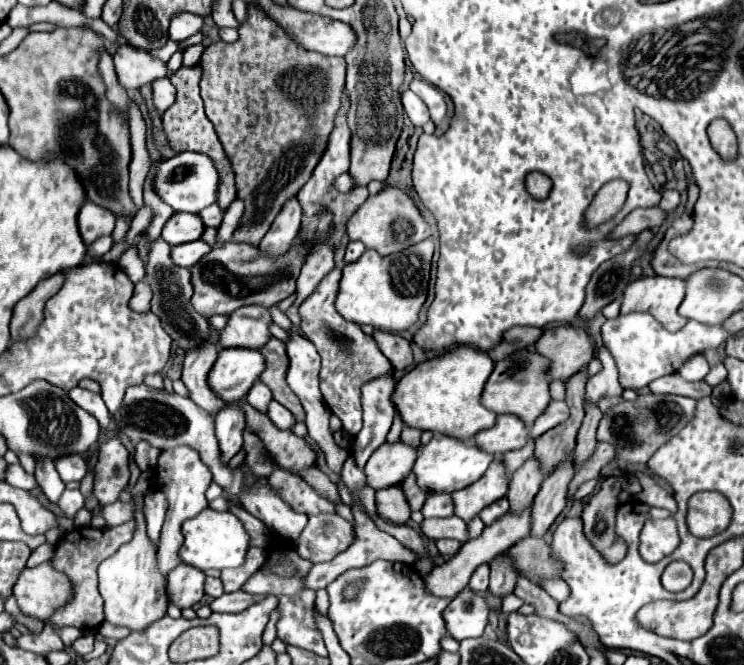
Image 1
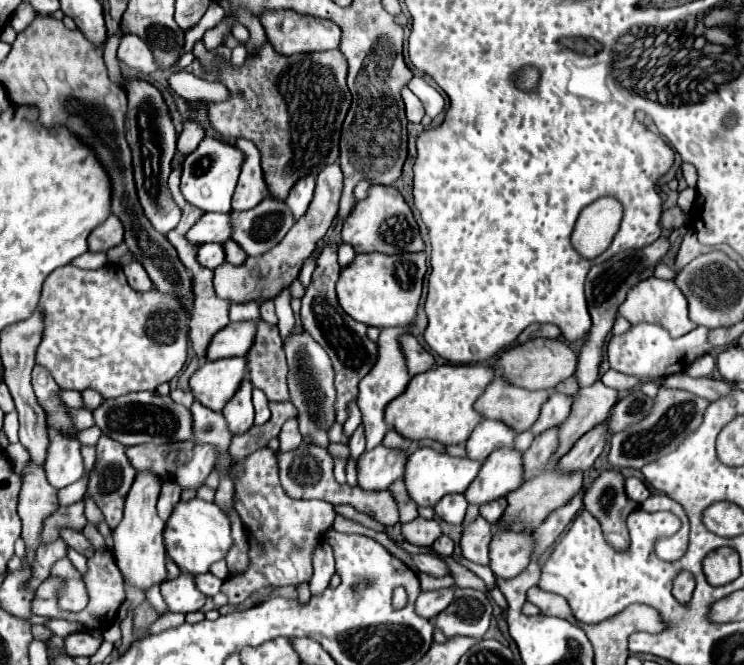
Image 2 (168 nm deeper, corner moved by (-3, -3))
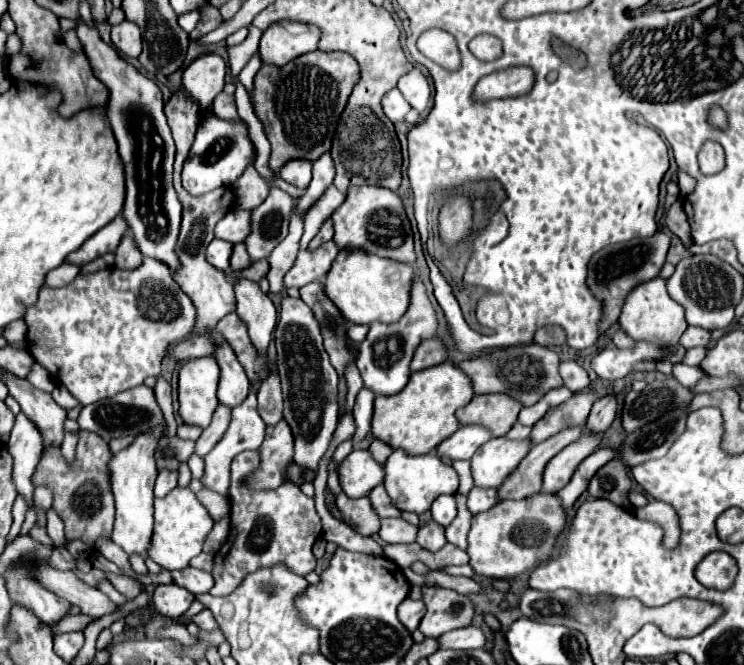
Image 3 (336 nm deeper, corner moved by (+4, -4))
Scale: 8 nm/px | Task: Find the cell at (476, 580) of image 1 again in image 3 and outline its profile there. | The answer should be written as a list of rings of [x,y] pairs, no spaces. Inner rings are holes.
[[[454,494],[456,498],[456,506],[458,506],[458,514],[456,518],[452,520],[452,524],[446,528],[446,538],[448,542],[452,542],[454,546],[466,550],[468,542],[466,542],[466,536],[468,536],[468,530],[470,530],[470,520],[472,520],[472,512],[468,512],[468,506],[466,506],[466,496],[464,494]]]

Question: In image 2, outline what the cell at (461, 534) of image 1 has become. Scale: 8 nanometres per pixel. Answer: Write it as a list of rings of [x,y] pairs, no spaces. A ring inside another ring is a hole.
[[[423,517],[413,519],[411,523],[401,525],[403,533],[405,533],[405,541],[411,545],[419,545],[419,547],[431,547],[435,543],[435,539],[439,539],[439,535],[443,535],[443,529],[439,525],[439,521],[427,521]]]

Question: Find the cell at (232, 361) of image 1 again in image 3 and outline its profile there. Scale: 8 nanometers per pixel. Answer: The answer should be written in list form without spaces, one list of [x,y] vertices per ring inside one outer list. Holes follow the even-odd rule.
[[[196,358],[180,366],[178,372],[178,402],[180,418],[184,424],[206,428],[212,420],[212,414],[218,406],[216,388],[218,388],[220,368],[214,358]]]

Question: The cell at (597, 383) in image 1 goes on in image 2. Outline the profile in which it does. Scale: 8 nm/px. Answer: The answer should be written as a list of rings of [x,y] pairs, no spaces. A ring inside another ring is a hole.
[[[601,381],[593,383],[591,387],[583,387],[583,391],[579,389],[575,407],[571,409],[567,423],[559,427],[559,449],[555,453],[555,459],[563,457],[579,437],[583,437],[595,425],[603,423],[617,399],[619,391],[605,387]]]

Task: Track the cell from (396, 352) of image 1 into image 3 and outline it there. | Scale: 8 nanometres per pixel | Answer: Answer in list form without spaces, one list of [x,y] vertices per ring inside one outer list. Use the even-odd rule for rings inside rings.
[[[430,338],[418,346],[410,368],[412,372],[418,372],[418,370],[436,366],[436,364],[442,364],[446,358],[448,358],[448,348],[444,346],[444,342],[438,338]]]

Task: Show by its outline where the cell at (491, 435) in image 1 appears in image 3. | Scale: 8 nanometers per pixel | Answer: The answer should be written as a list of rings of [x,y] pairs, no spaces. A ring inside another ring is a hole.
[[[460,426],[448,440],[442,440],[436,446],[438,456],[446,456],[450,460],[470,460],[472,454],[482,446],[492,434],[482,426]]]

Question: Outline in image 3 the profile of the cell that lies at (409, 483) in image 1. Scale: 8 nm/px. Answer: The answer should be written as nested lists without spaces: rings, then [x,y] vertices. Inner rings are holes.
[[[378,484],[378,486],[368,494],[368,498],[370,498],[370,502],[372,502],[372,506],[374,506],[374,510],[376,510],[376,514],[378,514],[380,518],[400,516],[400,514],[402,514],[402,512],[392,504],[392,500],[388,498],[388,494],[386,494],[386,490],[384,490],[384,484]]]

